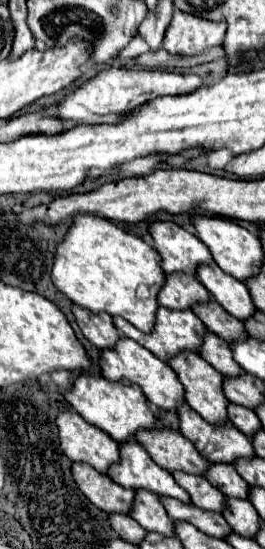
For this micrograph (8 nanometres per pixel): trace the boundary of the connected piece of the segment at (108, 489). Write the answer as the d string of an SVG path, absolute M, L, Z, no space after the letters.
M73 462L71 466L73 480L77 488L87 496L91 504L95 504L103 512L119 512L129 514L129 508L133 504L135 492L129 488L121 488L113 480L109 480L107 474L97 472L89 464Z

